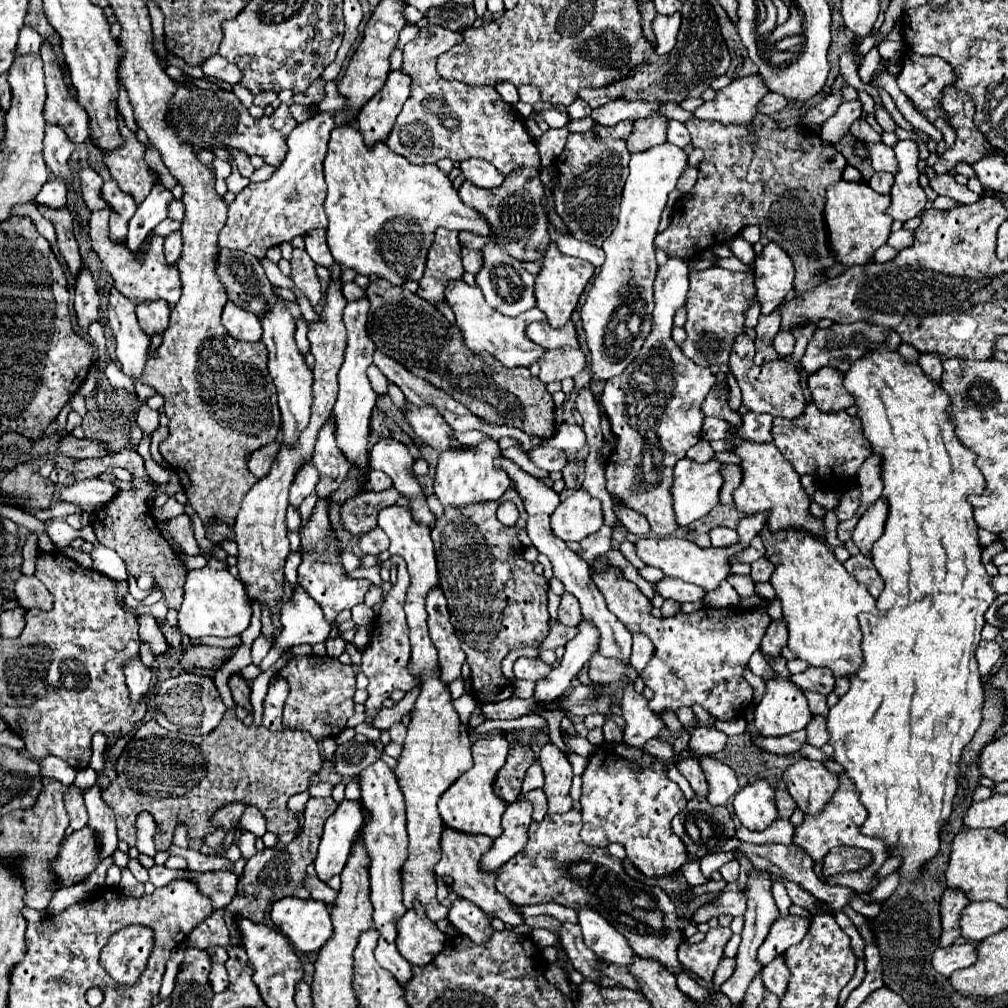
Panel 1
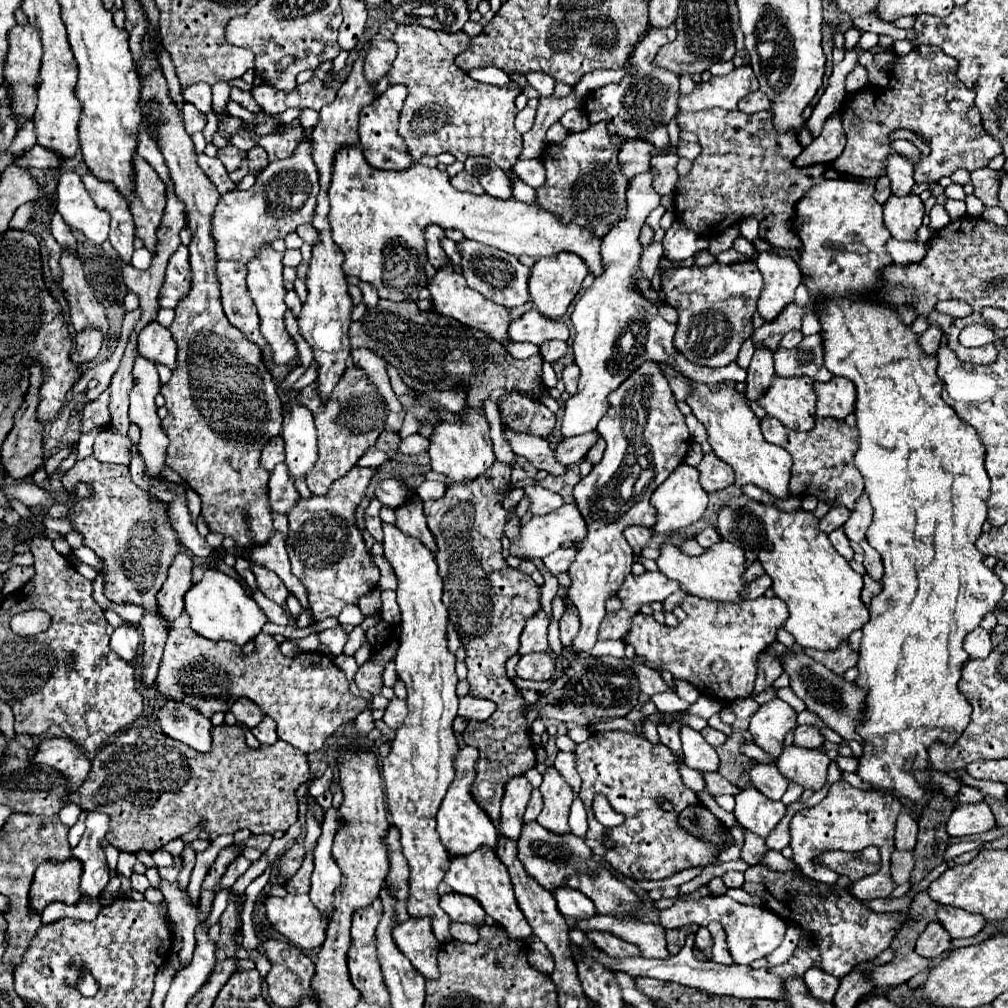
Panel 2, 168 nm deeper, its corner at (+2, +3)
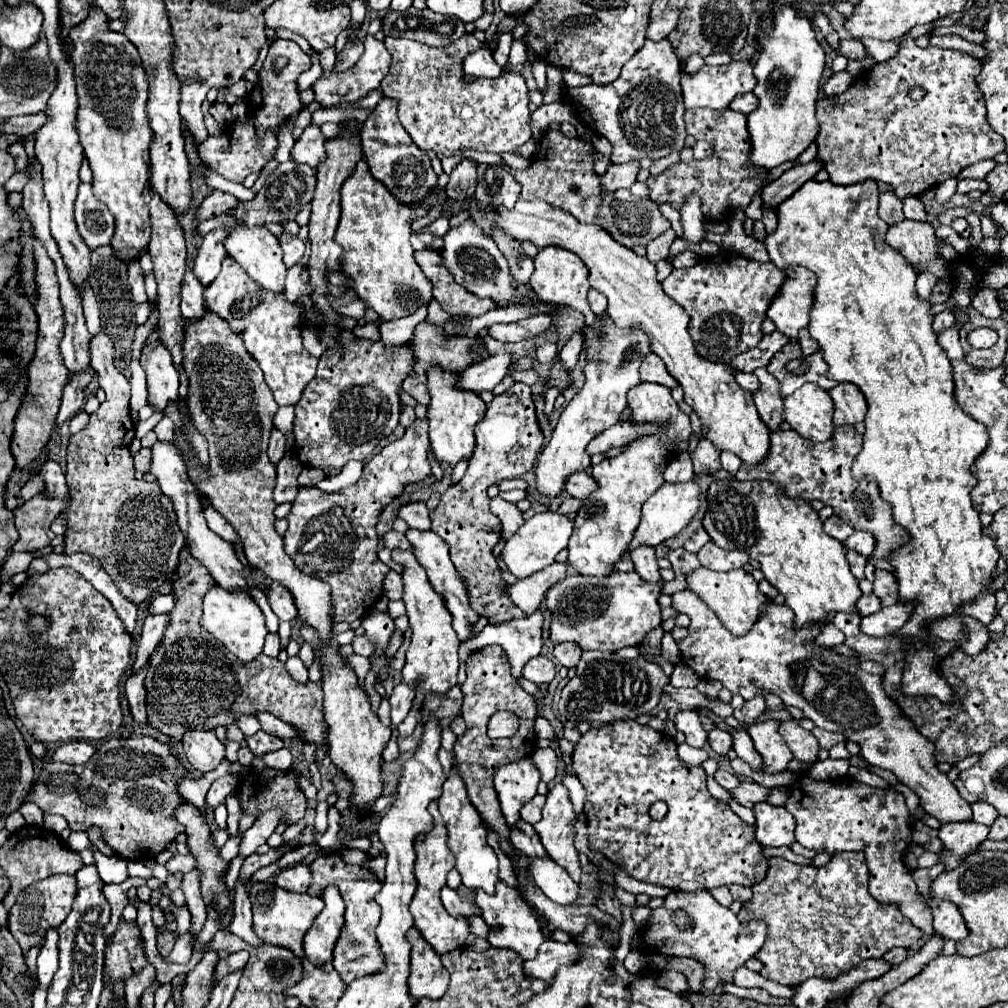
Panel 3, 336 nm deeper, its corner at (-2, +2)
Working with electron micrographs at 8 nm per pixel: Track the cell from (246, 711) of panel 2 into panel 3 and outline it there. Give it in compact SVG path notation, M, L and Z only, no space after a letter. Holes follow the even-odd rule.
M258 713L256 717L258 717L258 721L262 723L262 731L266 731L266 733L270 733L270 735L276 735L276 737L280 737L280 739L296 739L296 737L300 735L298 729L290 727L288 723L280 721L278 717L274 717L274 715L270 715L270 713Z

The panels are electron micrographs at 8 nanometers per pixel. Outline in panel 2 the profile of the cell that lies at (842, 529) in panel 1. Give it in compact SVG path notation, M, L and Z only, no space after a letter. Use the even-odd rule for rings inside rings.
M838 528L838 530L834 530L834 532L830 532L828 534L828 538L830 538L830 542L832 542L832 546L846 558L846 560L852 560L852 548L850 548L850 540L846 538L846 532L844 532L844 528Z

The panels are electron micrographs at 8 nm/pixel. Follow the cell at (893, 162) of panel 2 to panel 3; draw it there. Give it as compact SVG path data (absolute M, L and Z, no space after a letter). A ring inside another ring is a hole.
M906 197L904 199L904 215L906 215L906 219L926 221L926 211L924 211L924 205L918 197Z

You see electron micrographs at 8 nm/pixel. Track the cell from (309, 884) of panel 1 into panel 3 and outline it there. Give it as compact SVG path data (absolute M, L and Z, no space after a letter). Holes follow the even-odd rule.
M298 863L294 867L288 867L288 869L282 869L280 873L274 875L274 883L282 889L288 889L288 891L294 891L294 893L306 893L308 887L310 887L310 869L308 865L304 863Z

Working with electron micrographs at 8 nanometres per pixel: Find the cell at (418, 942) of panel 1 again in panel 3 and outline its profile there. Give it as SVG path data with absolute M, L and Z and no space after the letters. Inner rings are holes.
M412 927L408 931L408 941L412 945L412 963L410 963L410 995L414 999L440 999L448 987L448 971L442 967L440 957L434 949L422 939L422 935Z

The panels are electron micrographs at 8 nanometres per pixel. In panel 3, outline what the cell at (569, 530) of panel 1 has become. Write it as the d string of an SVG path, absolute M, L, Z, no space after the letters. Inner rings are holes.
M542 511L542 513L536 513L530 521L526 521L504 545L502 549L502 561L506 563L508 571L518 577L518 579L526 579L530 577L532 573L536 571L542 571L544 567L548 567L554 557L566 549L568 545L568 539L572 535L572 529L574 529L574 523L566 517L566 515L560 515L560 513L552 513L552 511Z

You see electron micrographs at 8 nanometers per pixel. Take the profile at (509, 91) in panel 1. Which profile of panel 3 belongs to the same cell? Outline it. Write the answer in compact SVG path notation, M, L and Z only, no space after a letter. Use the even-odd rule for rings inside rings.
M482 45L478 51L470 53L462 67L464 67L464 73L474 75L474 77L490 77L492 79L502 73L502 67L494 61L492 51L486 45Z

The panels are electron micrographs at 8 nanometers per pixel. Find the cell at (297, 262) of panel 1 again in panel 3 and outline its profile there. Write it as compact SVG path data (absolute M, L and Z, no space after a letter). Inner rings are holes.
M284 231L278 237L278 241L280 241L280 247L284 251L284 265L286 267L296 265L302 259L302 255L304 255L304 241L298 235L292 235L288 231Z

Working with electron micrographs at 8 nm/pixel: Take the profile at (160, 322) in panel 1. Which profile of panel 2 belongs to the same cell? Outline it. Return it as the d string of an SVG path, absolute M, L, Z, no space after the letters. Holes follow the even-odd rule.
M158 320L148 322L138 332L138 350L142 356L150 358L152 362L162 362L168 368L176 368L176 342L168 328L164 328Z

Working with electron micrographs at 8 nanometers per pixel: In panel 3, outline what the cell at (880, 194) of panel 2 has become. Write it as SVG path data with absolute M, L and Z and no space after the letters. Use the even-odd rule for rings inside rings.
M882 193L882 195L880 195L880 209L878 209L878 215L880 215L888 225L900 223L900 221L904 219L902 201L900 201L894 193Z

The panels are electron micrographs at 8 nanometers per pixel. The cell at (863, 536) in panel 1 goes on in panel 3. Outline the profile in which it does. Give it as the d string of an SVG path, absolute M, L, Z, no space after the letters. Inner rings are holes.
M876 569L874 595L880 599L880 603L884 607L898 603L898 581L892 577L892 573L882 571L882 569Z

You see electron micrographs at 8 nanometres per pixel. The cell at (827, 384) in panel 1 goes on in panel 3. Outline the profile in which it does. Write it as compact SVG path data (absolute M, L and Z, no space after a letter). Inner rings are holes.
M838 383L834 389L828 391L834 401L834 425L856 425L864 421L864 415L868 411L866 399L858 387L852 383Z

